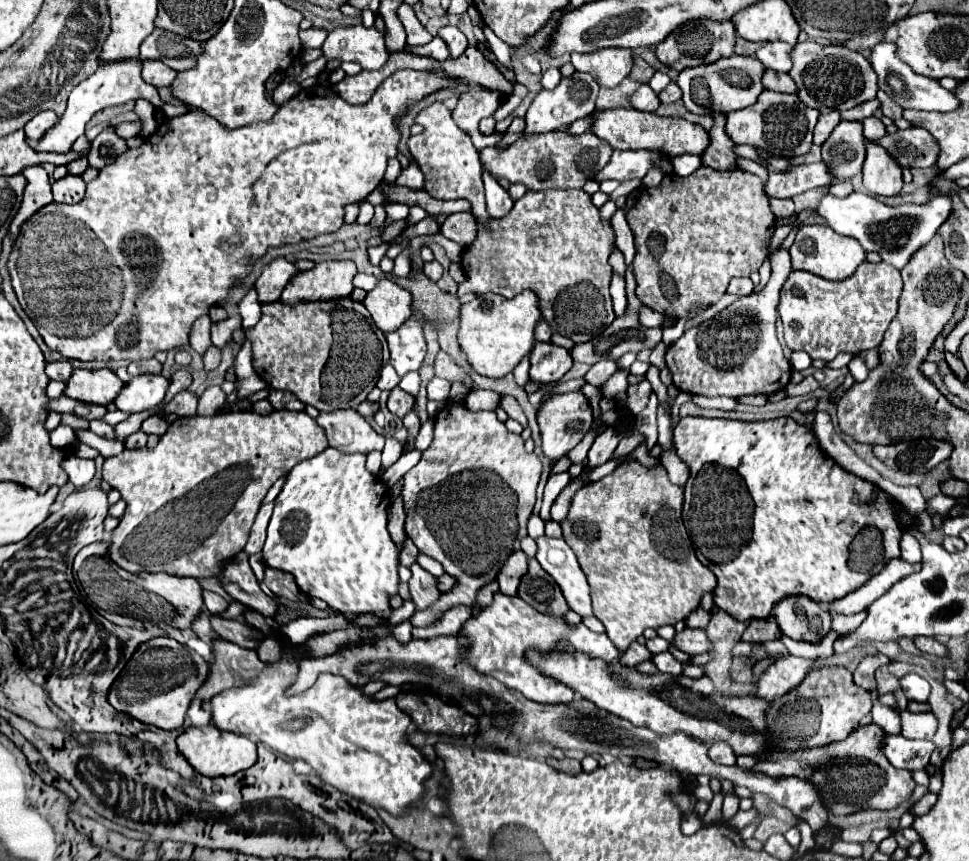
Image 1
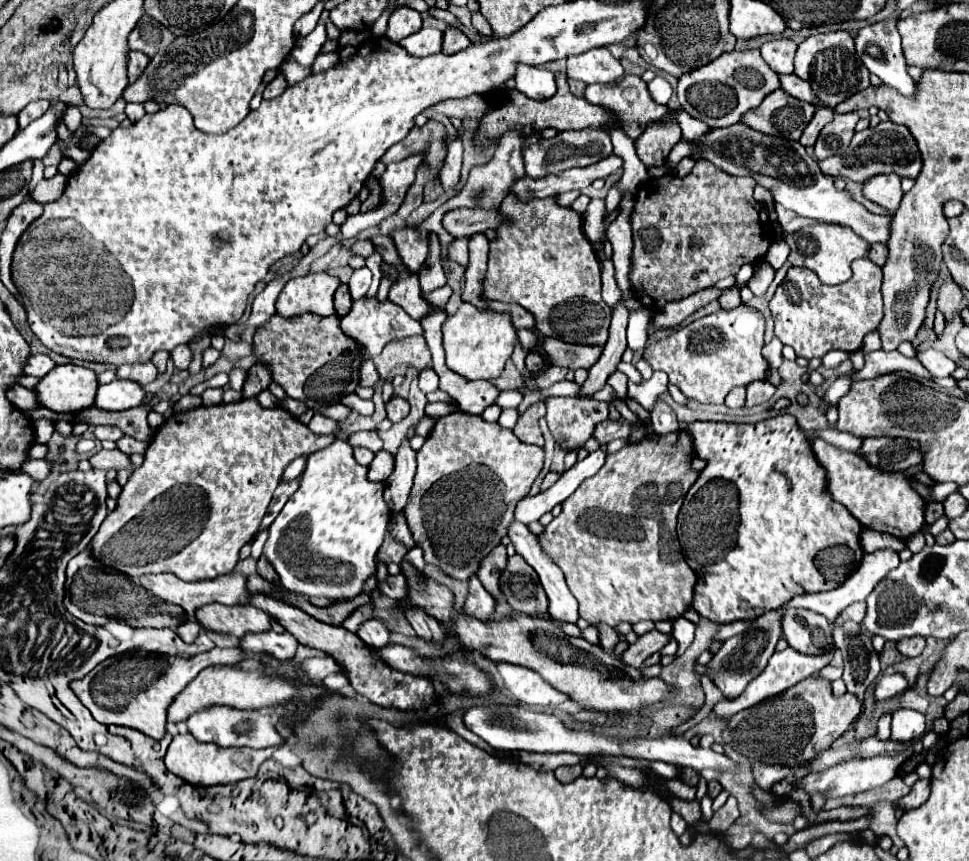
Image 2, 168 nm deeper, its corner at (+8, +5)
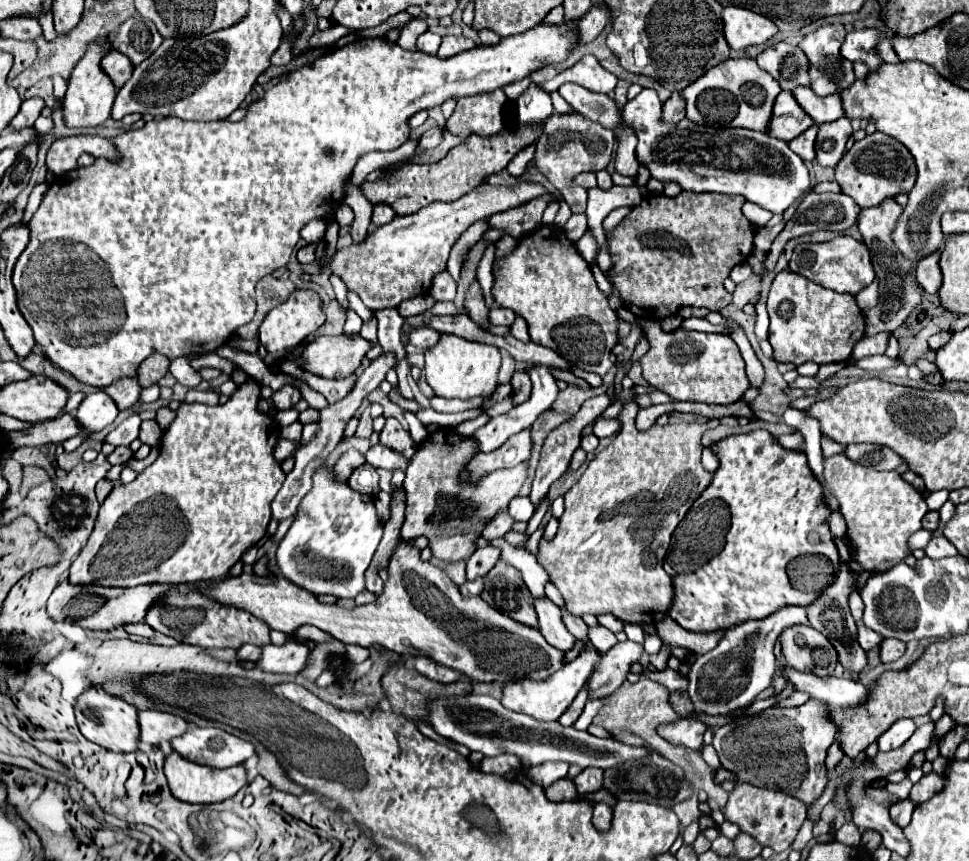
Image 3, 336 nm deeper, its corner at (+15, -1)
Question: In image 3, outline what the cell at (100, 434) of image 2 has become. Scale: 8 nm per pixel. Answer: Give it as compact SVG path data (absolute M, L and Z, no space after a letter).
M132 413L128 419L124 419L116 429L112 429L112 431L106 435L104 443L110 443L110 445L114 445L114 447L118 447L118 445L130 445L130 443L138 437L140 421L142 421L140 415L138 415L138 413Z

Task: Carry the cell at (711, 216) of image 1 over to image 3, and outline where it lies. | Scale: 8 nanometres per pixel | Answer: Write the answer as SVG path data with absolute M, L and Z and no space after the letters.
M682 191L678 193L676 197L666 197L666 195L644 195L644 199L632 207L632 211L622 219L622 223L610 233L610 255L612 255L612 261L614 261L614 269L610 273L614 285L618 287L620 291L620 297L624 301L624 307L628 311L632 311L636 317L642 317L642 319L650 319L650 321L662 321L670 315L674 315L680 307L684 305L690 305L690 307L708 307L710 311L720 311L722 307L730 305L732 303L732 295L724 289L724 279L730 275L730 269L734 265L740 265L740 263L746 263L748 257L752 255L752 249L754 249L754 233L756 233L756 225L752 221L748 221L742 213L742 205L746 203L746 199L742 195L724 195L724 193L694 193L694 191Z

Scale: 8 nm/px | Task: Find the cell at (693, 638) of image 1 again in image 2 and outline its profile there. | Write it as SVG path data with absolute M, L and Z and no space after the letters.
M649 631L645 635L641 635L635 643L631 643L627 647L627 651L623 653L623 663L625 665L631 665L635 669L641 669L643 667L645 659L653 653L657 653L667 641L671 639L671 635L663 635L659 631Z

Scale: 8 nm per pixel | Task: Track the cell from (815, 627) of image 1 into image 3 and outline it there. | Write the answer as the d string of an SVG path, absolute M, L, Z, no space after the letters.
M792 625L780 635L788 667L812 675L830 675L838 663L832 643L810 625Z

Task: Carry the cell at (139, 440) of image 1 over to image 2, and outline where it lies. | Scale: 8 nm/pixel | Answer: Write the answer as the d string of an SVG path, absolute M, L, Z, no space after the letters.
M121 437L119 441L117 441L117 449L121 451L121 453L125 453L125 455L133 455L133 453L145 453L147 451L147 443L145 441L137 441L137 439L133 439L133 437Z

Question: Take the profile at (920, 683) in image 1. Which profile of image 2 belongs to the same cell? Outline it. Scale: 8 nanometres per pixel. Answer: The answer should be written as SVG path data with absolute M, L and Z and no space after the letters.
M881 675L875 689L873 689L873 699L883 701L889 697L895 697L897 693L907 689L907 679L903 675Z

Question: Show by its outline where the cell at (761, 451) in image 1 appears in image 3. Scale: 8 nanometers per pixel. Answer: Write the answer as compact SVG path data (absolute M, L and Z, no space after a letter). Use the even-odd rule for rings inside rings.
M766 429L730 435L710 445L720 467L714 471L710 485L694 501L694 507L678 523L666 561L676 571L676 599L670 617L688 631L724 631L748 619L764 619L786 605L810 605L818 593L806 593L794 587L788 577L788 565L798 555L826 555L836 569L841 562L838 547L828 527L832 509L826 503L820 481L808 467L802 451L784 449ZM730 509L730 529L724 525ZM806 509L806 511L804 511Z

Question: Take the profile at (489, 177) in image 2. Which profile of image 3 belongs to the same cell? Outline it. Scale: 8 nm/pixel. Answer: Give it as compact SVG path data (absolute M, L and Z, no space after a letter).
M444 269L440 273L436 273L432 287L428 291L436 301L452 301L456 295L456 281L452 279L452 275Z

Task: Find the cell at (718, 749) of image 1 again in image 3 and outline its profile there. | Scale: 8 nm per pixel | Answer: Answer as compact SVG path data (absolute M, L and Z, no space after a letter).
M696 717L680 719L678 723L658 727L658 733L662 737L670 739L670 743L680 743L680 745L686 745L690 749L700 749L702 747L704 731L706 731L706 725Z

